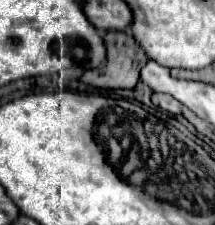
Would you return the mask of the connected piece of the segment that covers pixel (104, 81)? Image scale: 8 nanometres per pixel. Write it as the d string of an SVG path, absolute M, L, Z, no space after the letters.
M110 32L104 34L108 60L102 70L92 70L84 74L84 82L96 88L126 88L134 90L140 82L140 70L148 62L146 52L134 40L132 34L126 32Z

